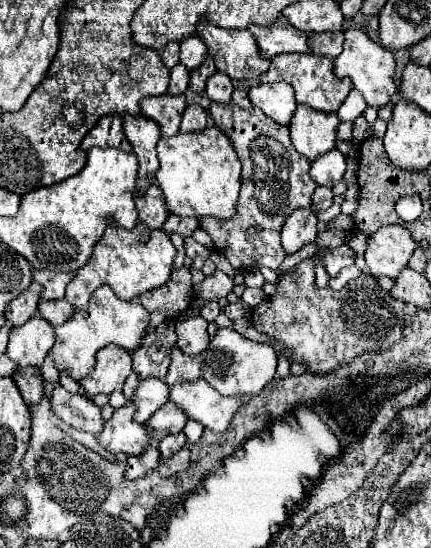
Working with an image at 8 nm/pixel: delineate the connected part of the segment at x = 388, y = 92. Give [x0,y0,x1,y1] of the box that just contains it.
[333,29,397,107]

